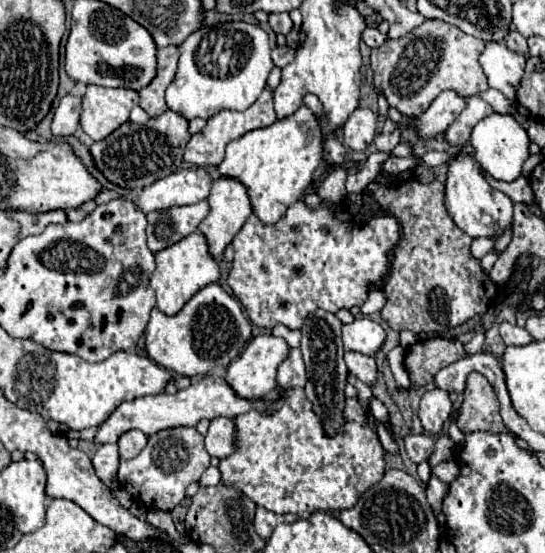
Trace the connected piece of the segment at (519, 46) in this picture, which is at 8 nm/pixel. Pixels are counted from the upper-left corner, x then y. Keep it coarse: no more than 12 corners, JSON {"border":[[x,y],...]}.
{"border":[[514,27],[506,35],[506,45],[518,53],[528,53],[526,37]]}

